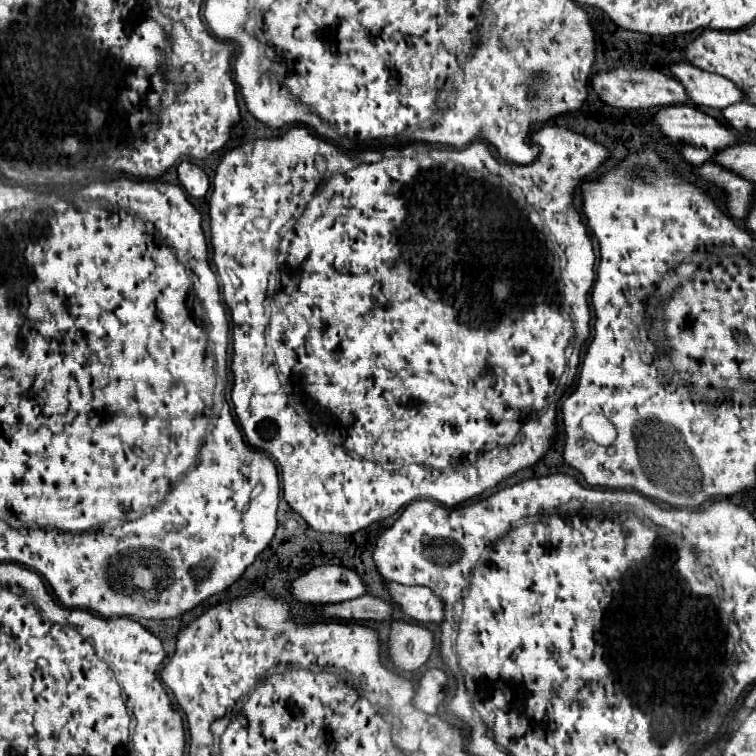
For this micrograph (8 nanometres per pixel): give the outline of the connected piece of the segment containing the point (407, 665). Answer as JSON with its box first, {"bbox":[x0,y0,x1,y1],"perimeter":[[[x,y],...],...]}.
{"bbox":[388,622,434,672],"perimeter":[[[392,622],[388,638],[388,658],[394,668],[414,672],[430,658],[434,648],[432,632],[414,622]]]}

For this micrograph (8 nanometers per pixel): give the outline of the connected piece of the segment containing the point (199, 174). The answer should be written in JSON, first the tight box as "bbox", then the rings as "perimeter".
{"bbox":[178,160,210,198],"perimeter":[[[186,160],[180,162],[178,166],[178,180],[180,180],[180,186],[186,190],[186,194],[192,198],[204,198],[210,188],[210,180],[206,172]]]}

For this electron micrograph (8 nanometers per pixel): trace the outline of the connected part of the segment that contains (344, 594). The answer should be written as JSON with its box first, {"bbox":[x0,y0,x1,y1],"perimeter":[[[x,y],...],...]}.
{"bbox":[288,566,366,604],"perimeter":[[[318,566],[288,584],[288,592],[302,604],[332,604],[366,594],[362,578],[344,566]]]}

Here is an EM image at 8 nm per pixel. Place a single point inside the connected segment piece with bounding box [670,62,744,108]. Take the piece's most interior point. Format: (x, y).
(704, 89)

